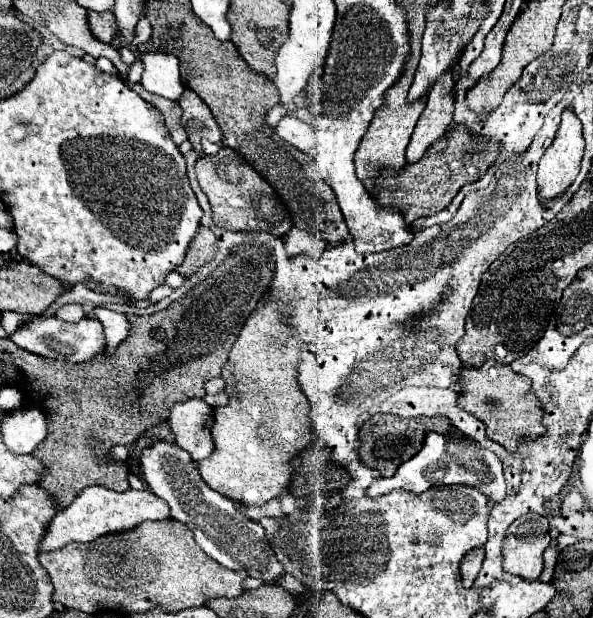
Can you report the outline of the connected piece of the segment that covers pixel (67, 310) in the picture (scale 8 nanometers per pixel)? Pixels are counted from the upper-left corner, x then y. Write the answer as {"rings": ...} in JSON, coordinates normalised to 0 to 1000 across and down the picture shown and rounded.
{"rings":[[[111,492],[94,505],[94,515],[108,521],[135,521],[142,515],[142,502],[135,492]]]}

